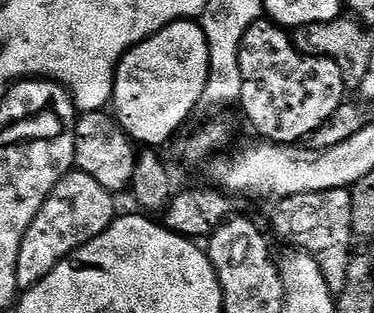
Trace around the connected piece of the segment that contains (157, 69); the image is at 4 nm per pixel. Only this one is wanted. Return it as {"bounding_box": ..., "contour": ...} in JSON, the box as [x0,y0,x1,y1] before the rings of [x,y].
{"bounding_box":[111,19,209,149],"contour":[[[179,19],[123,54],[115,69],[115,88],[111,90],[111,103],[115,107],[113,118],[136,144],[159,149],[162,143],[169,142],[178,133],[179,126],[194,113],[195,106],[200,106],[208,77],[209,45],[202,25],[195,19]]]}

